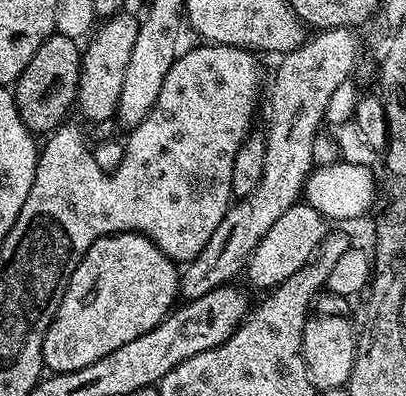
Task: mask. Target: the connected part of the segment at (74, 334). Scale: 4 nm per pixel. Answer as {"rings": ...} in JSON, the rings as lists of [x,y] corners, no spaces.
{"rings":[[[135,232],[107,234],[98,238],[96,243],[82,256],[82,260],[68,277],[68,287],[56,309],[54,320],[42,340],[42,356],[49,371],[61,374],[86,368],[94,360],[102,360],[114,348],[122,348],[139,334],[145,334],[155,328],[173,309],[180,293],[180,275],[177,263],[156,247],[151,238]]]}

